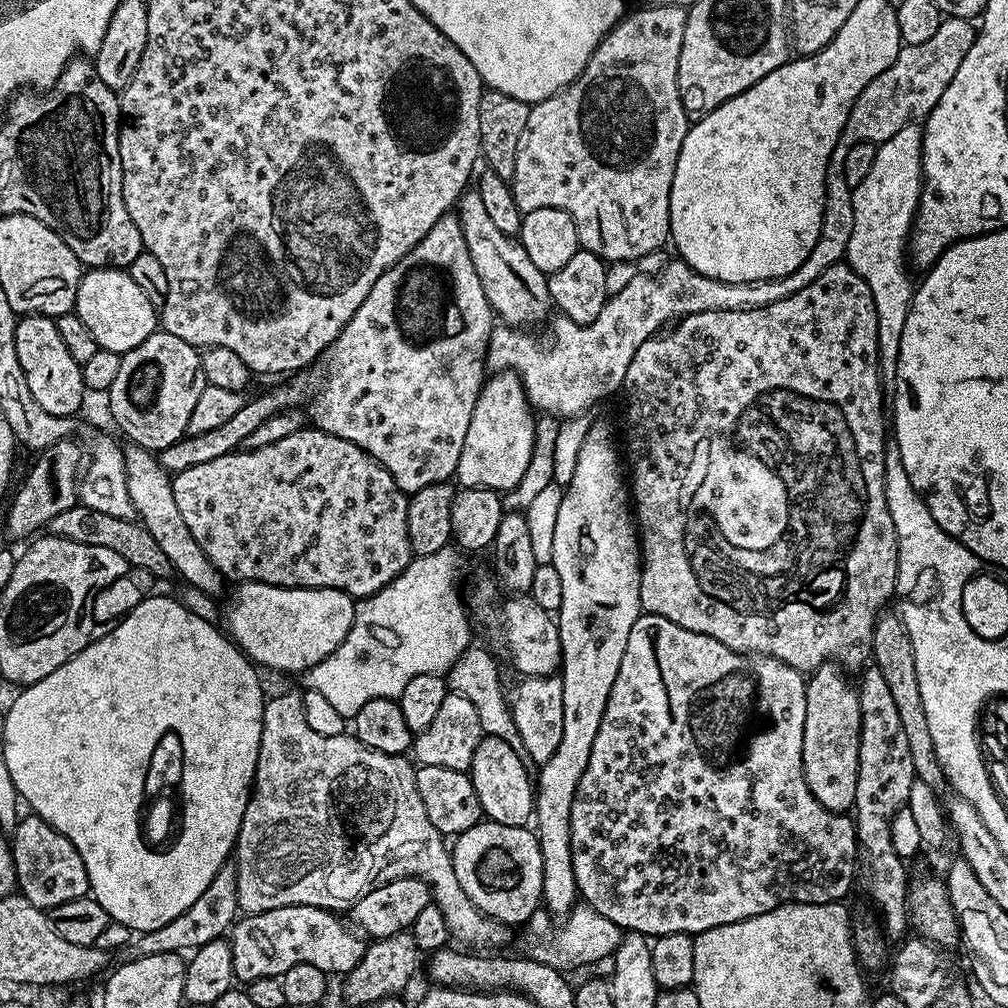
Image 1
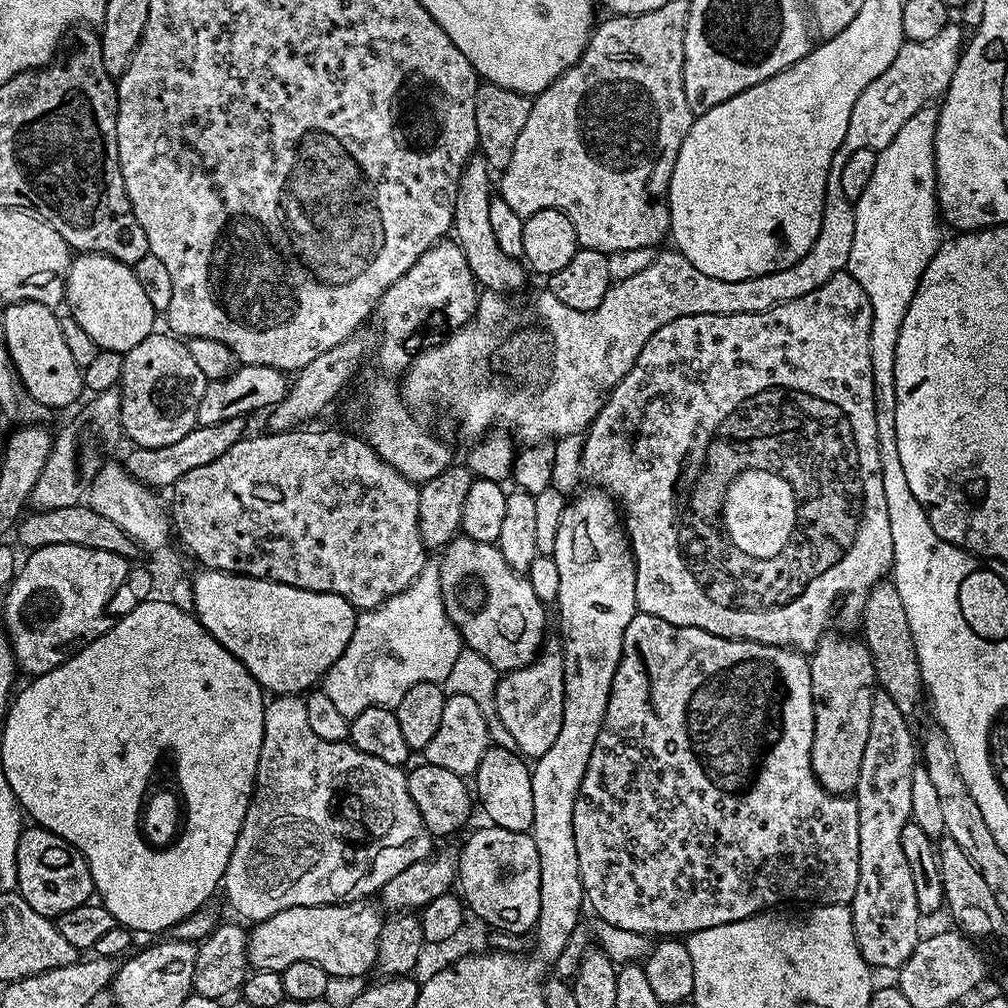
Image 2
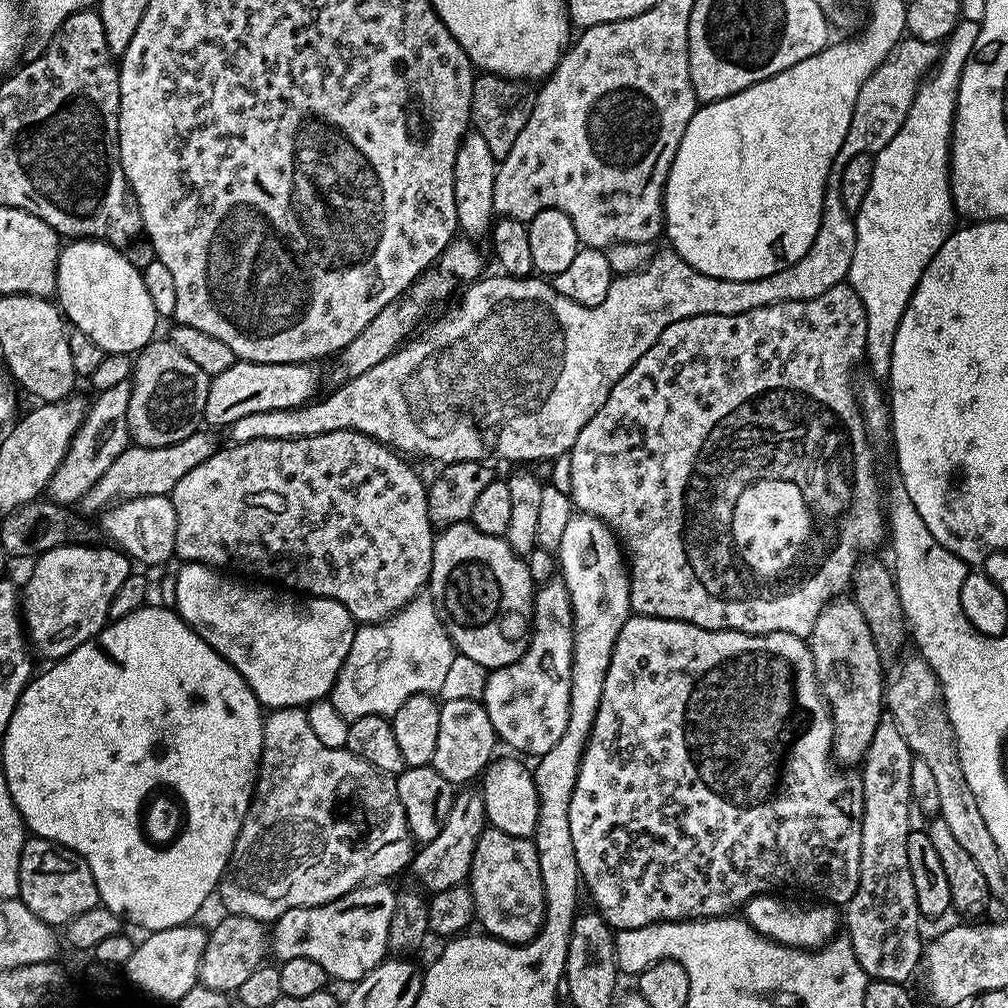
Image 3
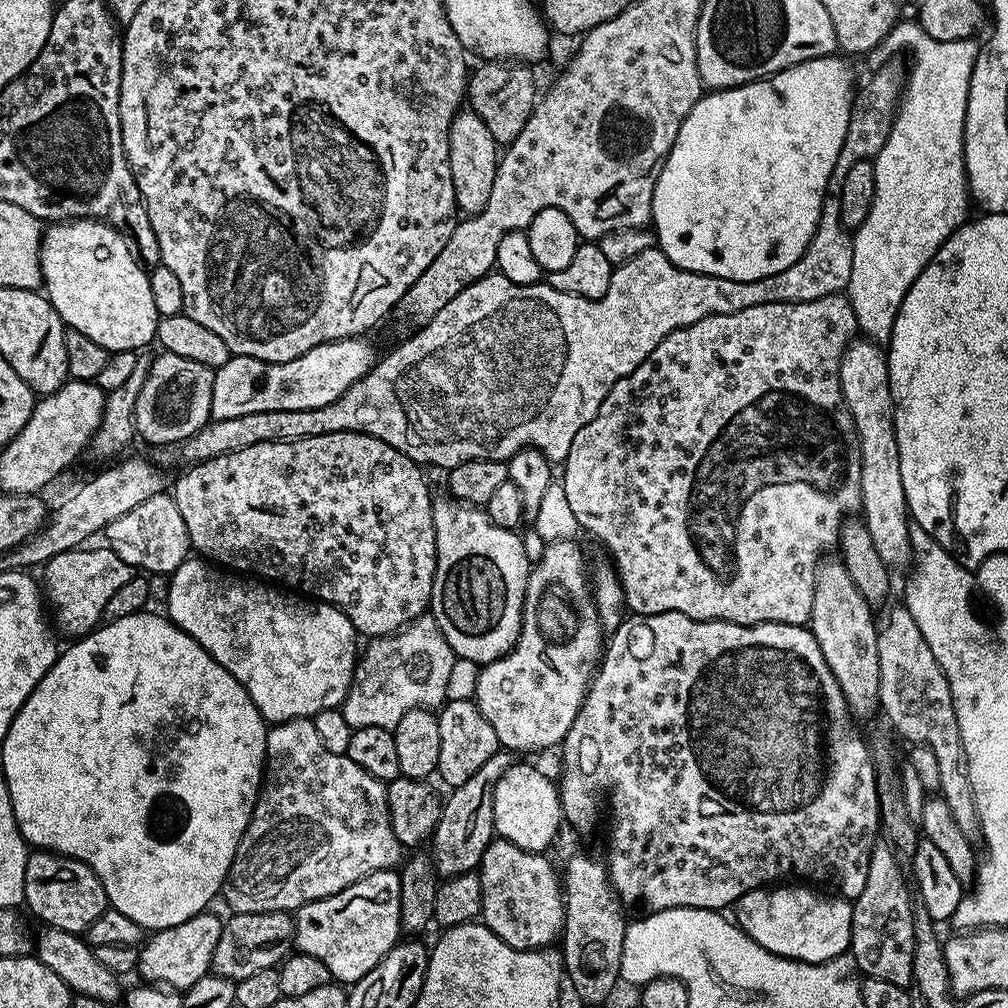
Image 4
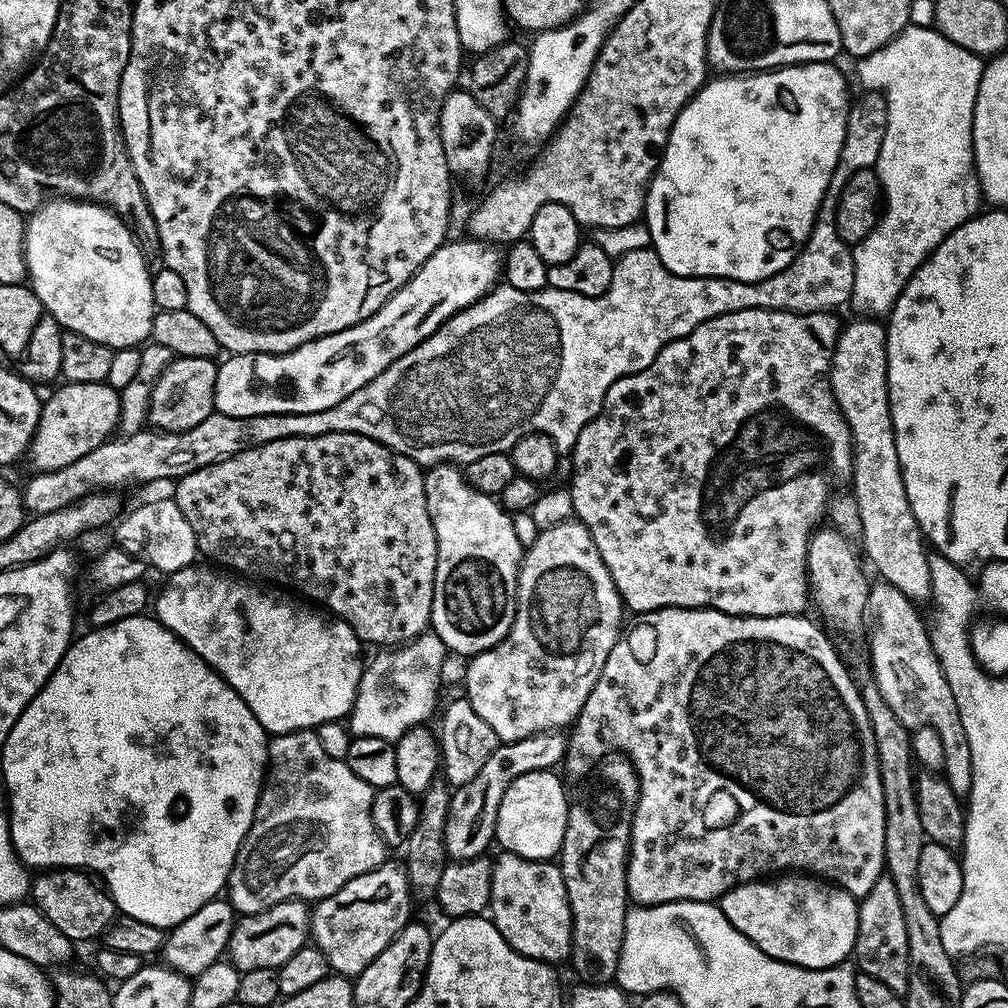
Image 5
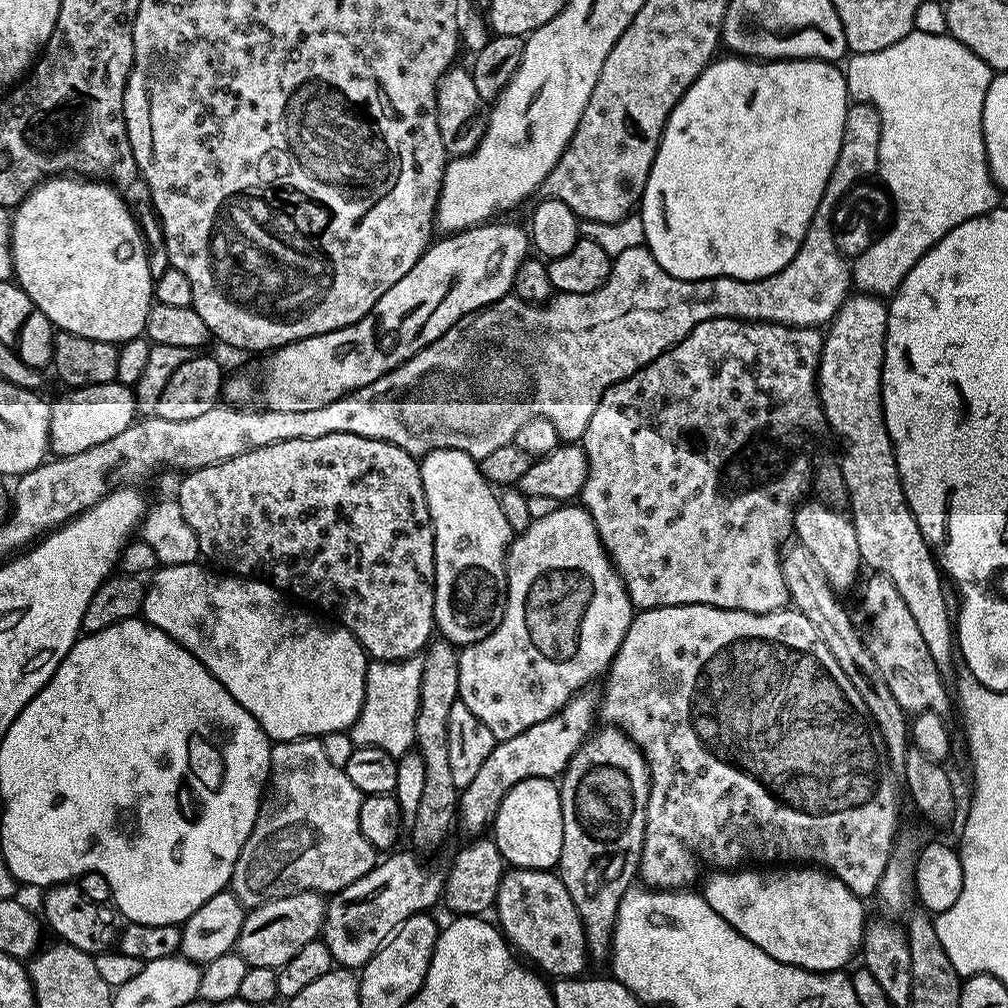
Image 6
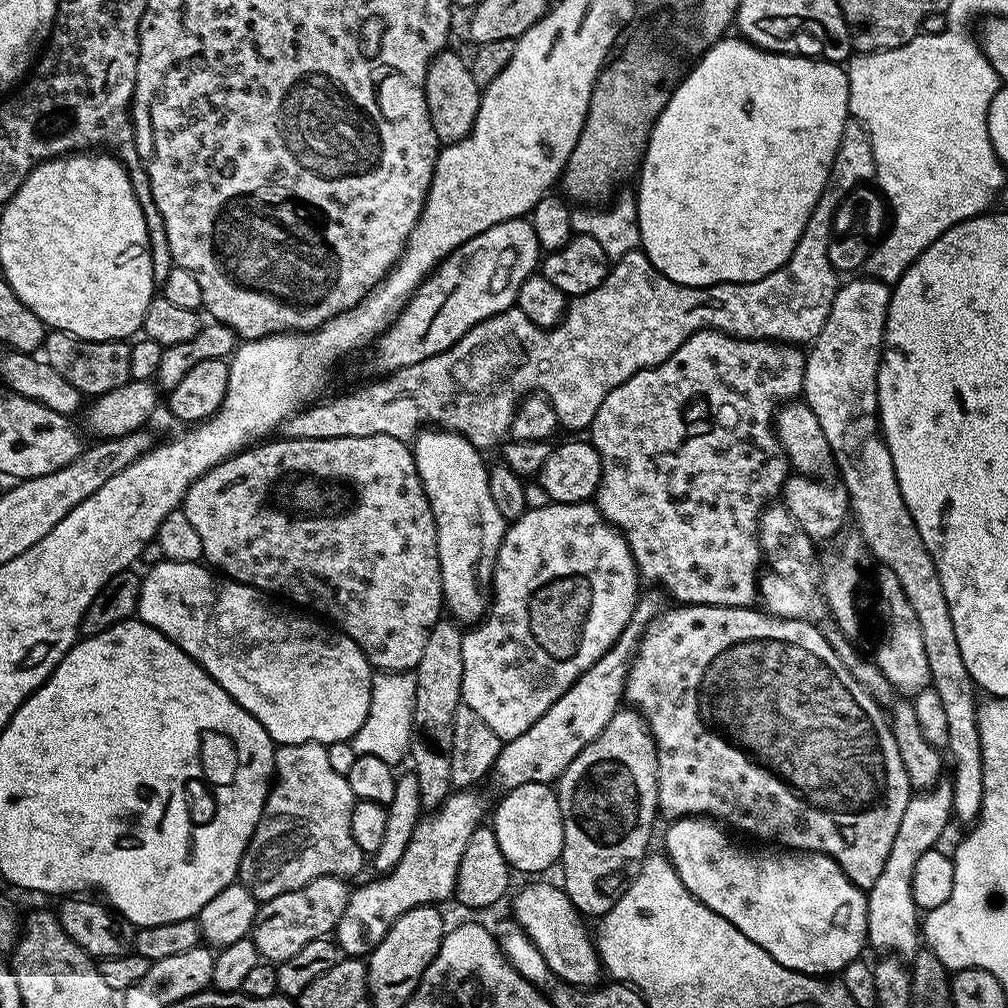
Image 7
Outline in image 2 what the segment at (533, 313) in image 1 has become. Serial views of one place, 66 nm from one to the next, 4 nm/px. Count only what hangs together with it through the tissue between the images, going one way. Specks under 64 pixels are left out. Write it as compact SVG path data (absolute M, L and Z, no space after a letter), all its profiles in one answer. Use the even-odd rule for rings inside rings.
M483 158L469 160L464 173L458 178L451 231L454 233L455 243L460 245L462 254L466 254L466 262L481 289L489 292L516 294L523 289L520 287L524 284L526 268L517 257L502 254L502 249L494 238L488 209L494 195L494 180L493 177L491 180L488 175L490 175L490 169Z

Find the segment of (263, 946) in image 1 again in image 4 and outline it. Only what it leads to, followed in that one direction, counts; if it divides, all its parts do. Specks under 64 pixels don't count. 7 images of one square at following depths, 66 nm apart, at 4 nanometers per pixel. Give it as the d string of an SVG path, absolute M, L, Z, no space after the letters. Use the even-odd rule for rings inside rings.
M399 871L372 872L358 882L346 886L338 894L303 904L295 909L294 923L295 951L318 958L318 962L324 963L326 970L330 970L333 981L344 986L357 984L366 974L370 974L370 970L374 970L374 966L378 966L378 962L382 962L382 958L386 958L388 951L401 939Z

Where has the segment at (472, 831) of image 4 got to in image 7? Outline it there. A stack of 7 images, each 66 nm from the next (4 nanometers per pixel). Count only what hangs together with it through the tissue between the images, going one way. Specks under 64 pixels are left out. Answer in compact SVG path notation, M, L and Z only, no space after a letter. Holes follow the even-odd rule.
M656 590L648 591L652 592L645 596L643 593L637 599L634 614L614 647L602 654L602 658L598 658L598 662L594 662L590 670L583 672L570 686L570 690L566 690L566 694L562 694L562 698L558 698L558 702L554 702L554 706L550 706L550 710L546 710L546 714L542 714L542 718L538 718L538 722L530 726L530 730L526 730L526 734L518 734L518 738L507 741L501 747L494 765L494 777L496 776L496 784L500 790L531 783L551 785L559 781L566 766L570 766L578 753L590 742L594 742L594 738L598 738L602 730L606 730L606 722L610 722L610 718L614 718L614 714L622 707L628 668L636 655L636 647L648 629L648 623L662 611L661 593Z

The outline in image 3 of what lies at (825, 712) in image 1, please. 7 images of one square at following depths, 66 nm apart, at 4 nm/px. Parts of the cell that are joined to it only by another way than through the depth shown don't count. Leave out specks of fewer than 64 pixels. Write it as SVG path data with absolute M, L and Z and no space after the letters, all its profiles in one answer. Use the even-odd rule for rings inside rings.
M837 598L829 600L820 611L807 642L812 649L816 680L832 713L835 763L840 766L859 765L886 712L886 664L878 646L874 646L874 634L870 634L870 626L866 618L862 618L862 610L858 610L855 600Z

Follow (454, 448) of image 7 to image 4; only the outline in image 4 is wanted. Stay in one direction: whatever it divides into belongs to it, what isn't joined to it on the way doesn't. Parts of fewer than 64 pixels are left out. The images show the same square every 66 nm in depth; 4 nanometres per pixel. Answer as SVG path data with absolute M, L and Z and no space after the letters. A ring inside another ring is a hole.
M451 498L433 499L432 517L436 531L436 573L430 614L438 622L440 632L461 661L469 660L475 666L494 662L505 656L520 637L524 595L530 571L521 533L494 526L483 507L461 504Z

